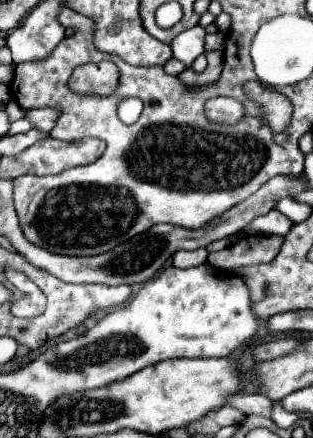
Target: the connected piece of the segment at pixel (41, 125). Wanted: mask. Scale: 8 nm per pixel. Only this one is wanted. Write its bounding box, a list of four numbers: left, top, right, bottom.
[26,109,58,133]

